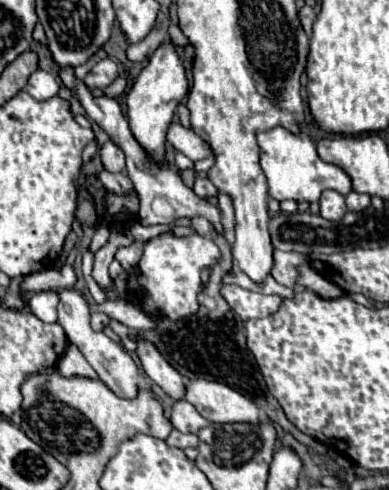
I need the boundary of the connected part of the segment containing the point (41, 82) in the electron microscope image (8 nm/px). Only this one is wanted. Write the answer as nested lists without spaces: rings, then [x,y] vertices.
[[[35,70],[25,86],[25,90],[35,98],[35,100],[47,100],[53,98],[59,92],[59,82],[53,74],[45,70]]]

